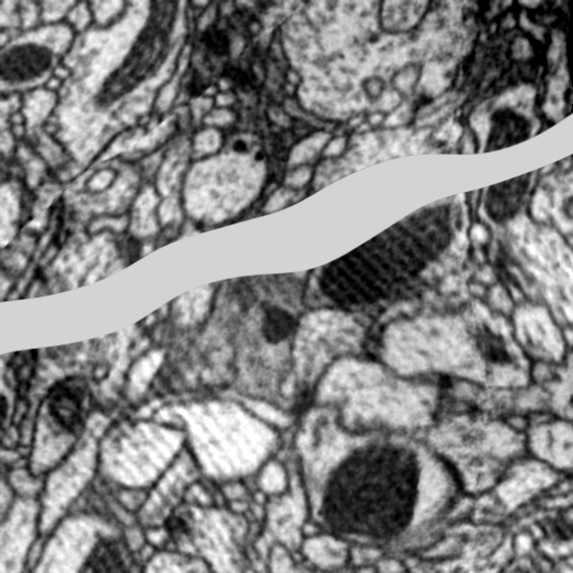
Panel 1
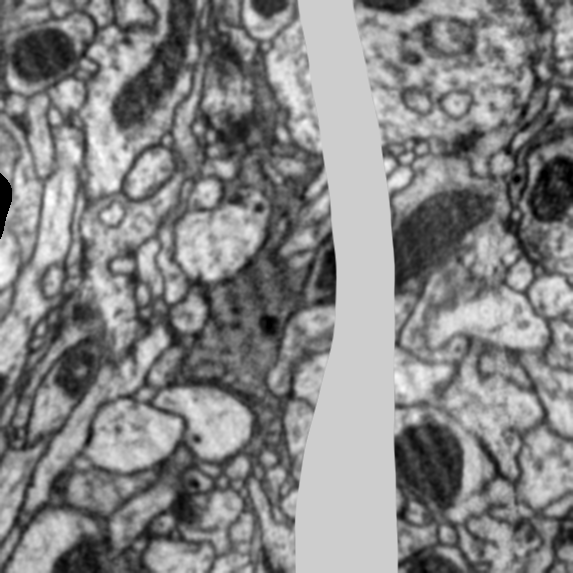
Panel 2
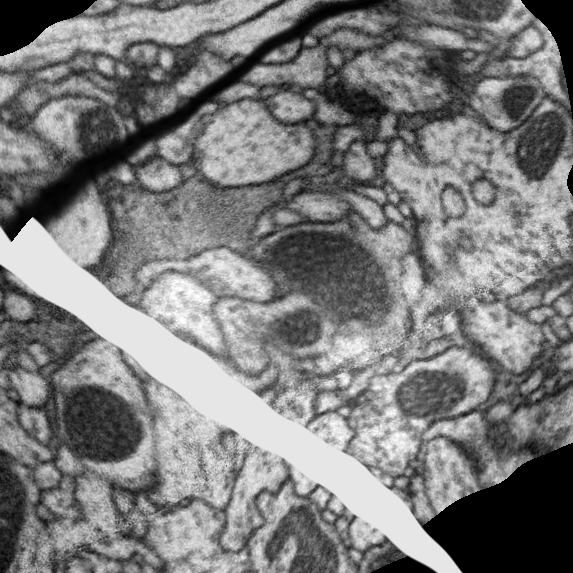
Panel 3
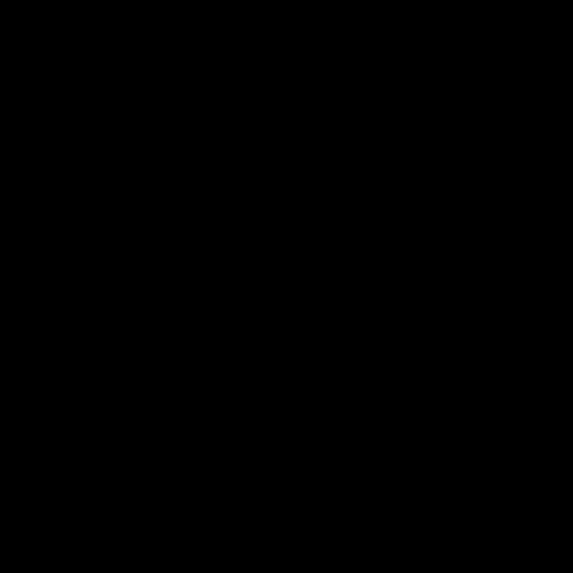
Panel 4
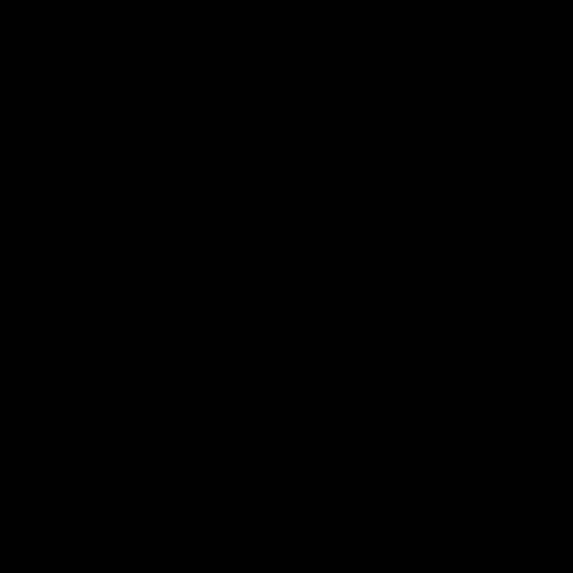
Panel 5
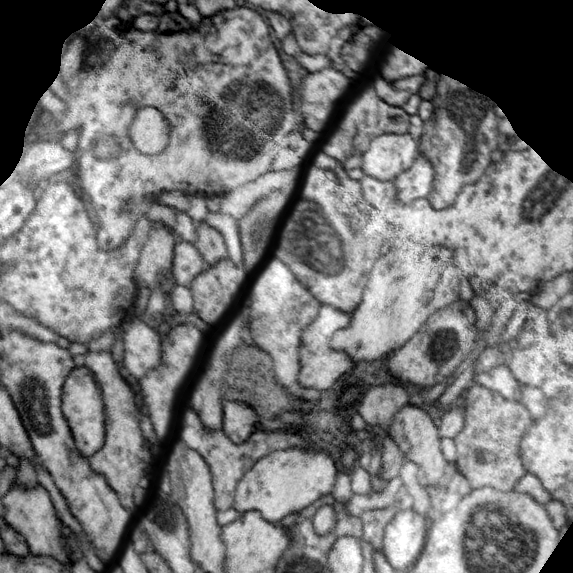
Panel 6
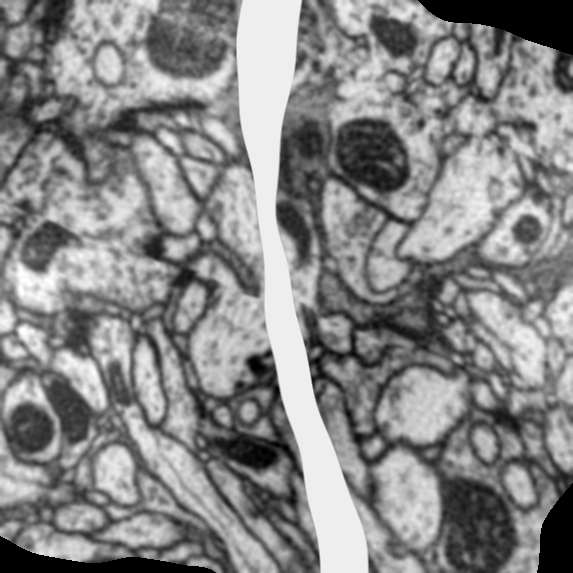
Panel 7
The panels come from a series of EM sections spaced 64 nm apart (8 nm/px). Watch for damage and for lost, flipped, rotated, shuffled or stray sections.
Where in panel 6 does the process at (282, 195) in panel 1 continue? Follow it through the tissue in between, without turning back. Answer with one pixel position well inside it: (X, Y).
(210, 242)

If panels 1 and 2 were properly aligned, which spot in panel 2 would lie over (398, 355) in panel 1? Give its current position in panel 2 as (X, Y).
(431, 335)

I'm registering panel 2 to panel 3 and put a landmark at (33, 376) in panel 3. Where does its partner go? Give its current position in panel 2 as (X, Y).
(288, 492)

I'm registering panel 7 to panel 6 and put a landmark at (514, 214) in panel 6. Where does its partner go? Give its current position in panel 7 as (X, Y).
(550, 86)

